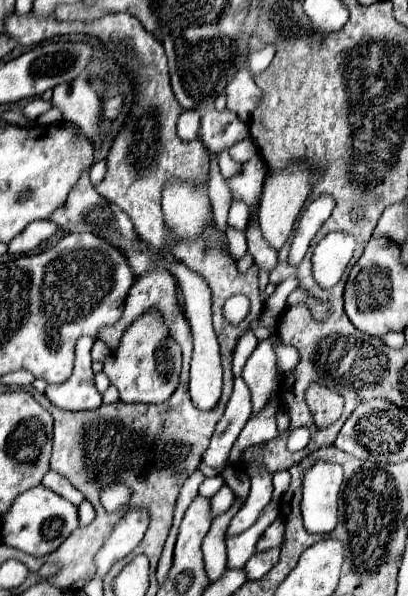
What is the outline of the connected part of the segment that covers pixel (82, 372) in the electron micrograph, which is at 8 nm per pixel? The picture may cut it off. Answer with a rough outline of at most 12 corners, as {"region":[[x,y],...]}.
{"region":[[93,339],[75,345],[73,375],[47,385],[45,397],[59,409],[97,409]]}

